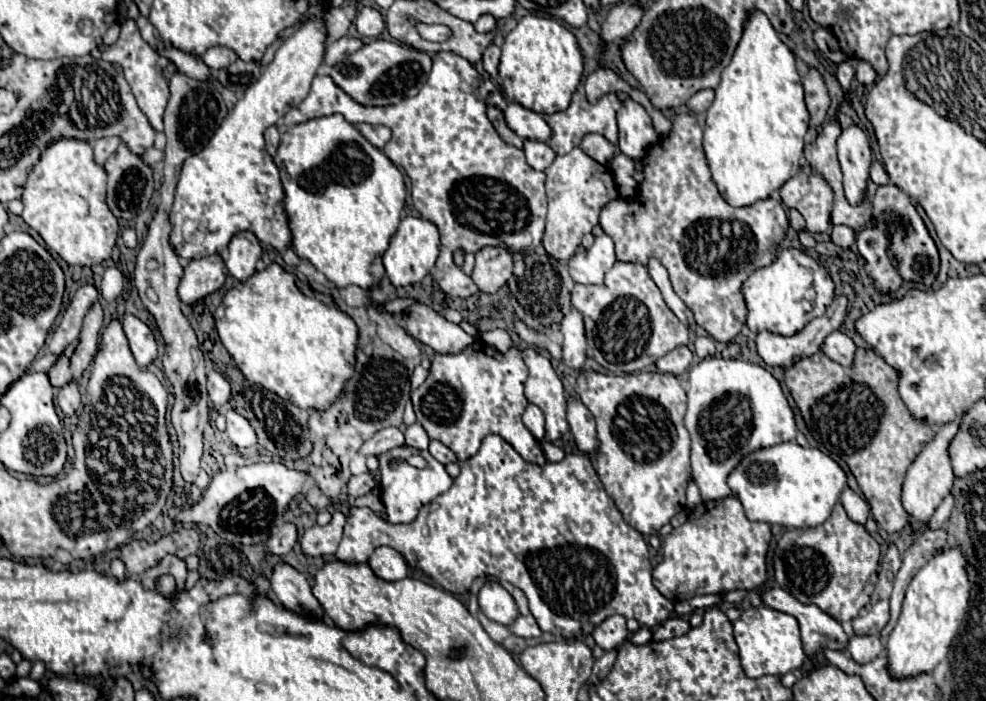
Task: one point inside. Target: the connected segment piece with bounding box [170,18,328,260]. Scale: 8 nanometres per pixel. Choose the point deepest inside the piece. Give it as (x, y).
(233, 184)

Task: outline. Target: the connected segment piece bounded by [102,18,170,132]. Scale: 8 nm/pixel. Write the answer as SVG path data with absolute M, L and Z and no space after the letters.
M126 20L122 24L122 32L120 32L120 38L116 44L112 44L110 48L106 48L102 52L102 60L106 62L116 62L122 70L124 70L124 78L128 80L136 100L138 100L138 106L140 110L146 114L150 126L156 130L156 132L162 132L162 114L164 114L164 108L166 108L166 102L168 102L168 82L162 74L162 68L156 64L158 60L158 54L156 50L142 40L138 28L136 28L136 22L134 20Z

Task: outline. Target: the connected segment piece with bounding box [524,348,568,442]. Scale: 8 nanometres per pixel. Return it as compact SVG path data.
M526 348L524 362L528 366L528 382L524 392L526 400L544 412L546 440L556 442L568 430L564 386L546 356Z

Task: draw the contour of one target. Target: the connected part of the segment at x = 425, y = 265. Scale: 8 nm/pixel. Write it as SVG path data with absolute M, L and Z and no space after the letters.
M406 216L402 218L398 232L392 236L390 248L384 252L384 268L394 286L408 286L420 282L432 270L436 258L440 254L440 234L438 228L424 218Z

